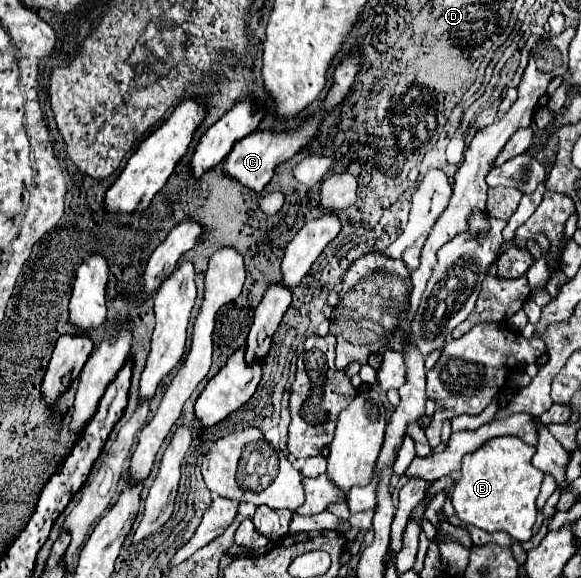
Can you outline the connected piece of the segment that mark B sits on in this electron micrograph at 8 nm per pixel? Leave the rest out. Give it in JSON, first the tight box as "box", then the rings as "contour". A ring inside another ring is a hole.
{"box":[450,435,544,541],"contour":[[[508,435],[508,437],[490,439],[486,445],[482,445],[474,453],[468,453],[462,459],[460,481],[450,491],[450,501],[454,505],[454,511],[456,511],[458,519],[462,523],[474,525],[474,527],[490,531],[490,533],[492,531],[506,531],[516,541],[528,541],[532,537],[532,527],[536,523],[536,515],[538,515],[536,499],[538,499],[540,485],[542,485],[542,479],[544,479],[544,473],[532,465],[534,451],[536,451],[534,445],[526,445],[522,439]]]}

